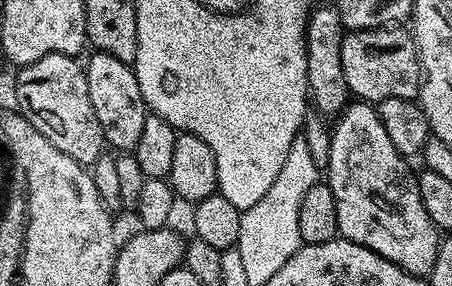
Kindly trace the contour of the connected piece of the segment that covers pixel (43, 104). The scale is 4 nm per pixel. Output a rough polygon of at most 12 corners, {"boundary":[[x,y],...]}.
{"boundary":[[24,65],[17,106],[51,146],[91,166],[106,151],[84,67]]}

